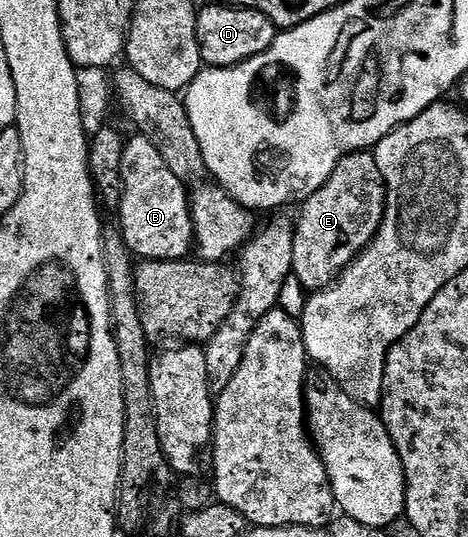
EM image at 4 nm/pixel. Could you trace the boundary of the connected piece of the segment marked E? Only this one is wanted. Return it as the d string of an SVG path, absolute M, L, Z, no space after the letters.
M371 151L351 152L338 166L334 174L299 209L300 217L294 220L294 262L292 275L302 282L309 293L319 292L335 284L346 268L356 261L357 256L368 247L378 234L384 217L384 179L378 170L378 162Z

